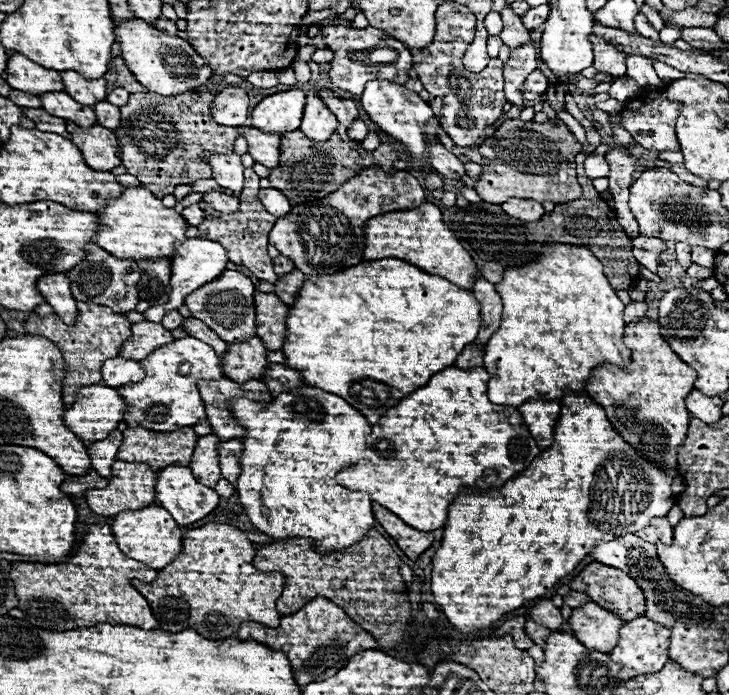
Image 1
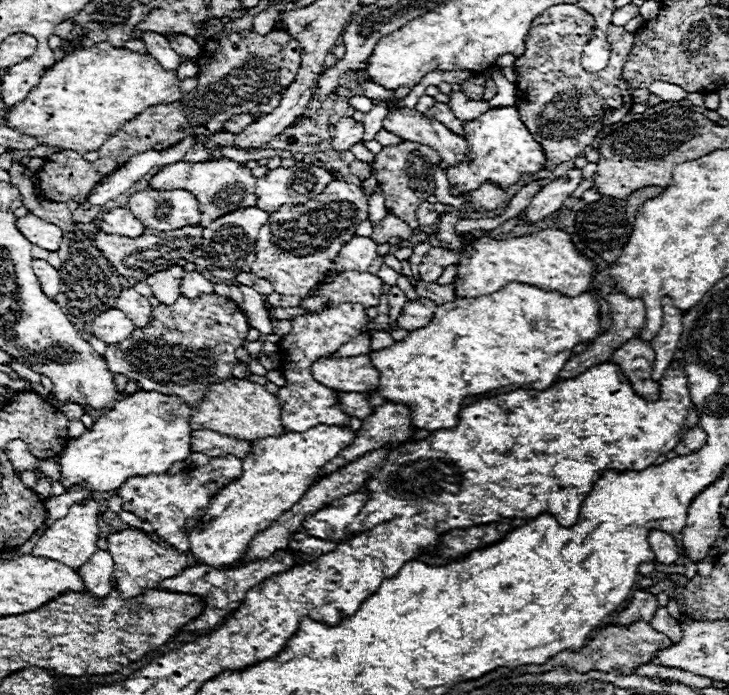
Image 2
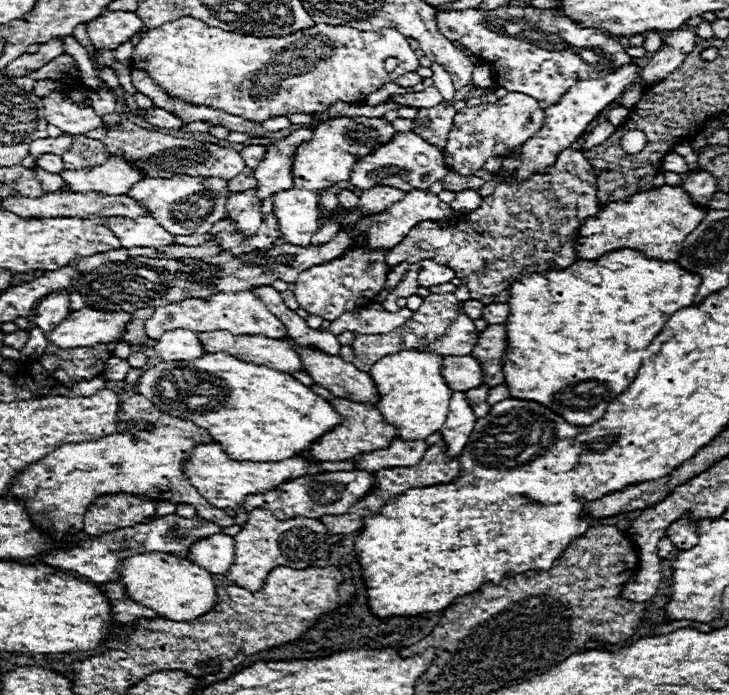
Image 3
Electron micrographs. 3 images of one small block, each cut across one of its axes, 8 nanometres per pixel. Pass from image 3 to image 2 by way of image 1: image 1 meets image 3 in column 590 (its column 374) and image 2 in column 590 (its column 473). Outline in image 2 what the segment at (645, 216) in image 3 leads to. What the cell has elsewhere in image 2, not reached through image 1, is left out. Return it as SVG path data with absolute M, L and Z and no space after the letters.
M560 228L540 230L512 240L478 238L466 248L456 276L456 294L460 298L476 298L498 292L508 282L538 286L542 290L558 290L566 296L578 296L592 286L596 266L590 258L582 256L572 244L570 236Z

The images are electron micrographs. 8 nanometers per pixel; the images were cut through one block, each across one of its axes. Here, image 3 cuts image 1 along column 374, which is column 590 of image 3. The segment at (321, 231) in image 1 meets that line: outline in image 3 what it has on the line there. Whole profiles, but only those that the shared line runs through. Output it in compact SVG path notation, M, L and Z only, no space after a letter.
M568 148L558 156L556 166L548 174L538 174L532 180L516 186L498 184L496 192L492 196L486 196L480 208L462 216L454 226L442 228L438 222L420 222L398 246L390 250L390 254L386 254L386 262L388 266L398 266L404 260L414 264L430 258L442 266L452 268L462 278L462 284L466 284L470 292L476 294L476 300L488 296L498 298L502 290L508 290L508 282L522 274L562 270L578 260L574 254L574 240L578 234L576 230L588 216L598 214L600 204L596 192L594 168L588 164L582 152Z

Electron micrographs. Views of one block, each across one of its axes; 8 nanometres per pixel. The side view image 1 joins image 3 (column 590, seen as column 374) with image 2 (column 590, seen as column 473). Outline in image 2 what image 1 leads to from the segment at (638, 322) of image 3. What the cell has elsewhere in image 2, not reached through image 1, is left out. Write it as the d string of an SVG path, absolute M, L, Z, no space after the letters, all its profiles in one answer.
M510 282L506 288L478 296L474 300L454 300L438 306L430 326L418 328L406 340L396 342L380 352L370 352L372 364L380 370L378 392L388 402L408 404L412 420L418 430L442 430L458 424L458 414L464 398L480 398L506 394L514 390L546 390L574 354L572 348L592 342L600 336L600 304L594 294L582 292L578 296L564 296L546 292L536 286Z

